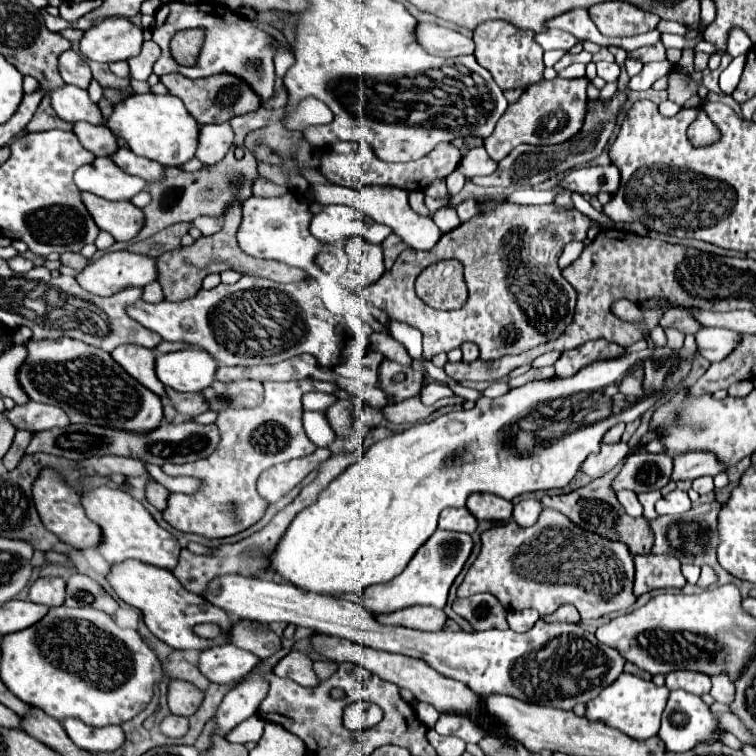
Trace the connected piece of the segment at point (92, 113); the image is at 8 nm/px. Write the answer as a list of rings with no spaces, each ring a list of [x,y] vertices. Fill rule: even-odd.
[[[63,85],[59,89],[53,89],[49,97],[51,97],[51,107],[63,121],[69,123],[87,121],[93,125],[99,125],[103,121],[99,107],[89,99],[87,91],[77,89],[75,85]]]

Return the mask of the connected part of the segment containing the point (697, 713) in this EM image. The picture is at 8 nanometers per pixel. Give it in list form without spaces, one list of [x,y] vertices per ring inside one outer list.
[[[671,691],[663,719],[661,719],[661,729],[659,729],[659,735],[669,753],[685,753],[685,751],[695,749],[701,743],[721,741],[723,733],[725,729],[719,725],[717,715],[711,713],[709,705],[705,705],[701,697],[687,691]]]

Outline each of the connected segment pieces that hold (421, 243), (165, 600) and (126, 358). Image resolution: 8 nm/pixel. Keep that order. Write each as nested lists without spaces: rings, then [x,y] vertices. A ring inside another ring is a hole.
[[[319,183],[319,185],[311,185],[311,193],[315,197],[317,203],[321,205],[329,205],[329,203],[343,203],[343,205],[351,205],[357,211],[369,215],[375,221],[381,221],[383,225],[389,225],[393,229],[395,235],[399,235],[411,249],[415,251],[429,251],[443,235],[443,231],[433,223],[431,217],[421,217],[417,215],[409,203],[407,203],[407,191],[401,191],[397,187],[365,187],[365,189],[349,189],[349,187],[337,187],[331,183]]]
[[[129,559],[129,561],[123,561],[123,563],[113,565],[109,569],[107,581],[119,599],[123,599],[127,605],[137,607],[141,611],[147,629],[157,639],[161,639],[163,643],[167,643],[173,649],[199,649],[199,651],[203,651],[207,647],[217,645],[217,641],[205,641],[193,633],[193,627],[197,623],[217,623],[223,629],[229,629],[229,625],[231,625],[231,619],[227,613],[221,613],[221,609],[209,605],[205,599],[201,599],[201,595],[189,593],[175,579],[175,575],[169,569],[161,569],[161,567],[147,565],[147,563],[137,561],[137,559]]]
[[[121,345],[117,347],[111,357],[141,385],[145,385],[149,391],[153,391],[157,397],[165,399],[165,385],[155,375],[155,353],[151,349],[139,347],[139,345]]]

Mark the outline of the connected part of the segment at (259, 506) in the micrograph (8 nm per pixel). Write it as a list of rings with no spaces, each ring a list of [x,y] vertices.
[[[299,379],[299,381],[265,381],[265,399],[255,409],[223,409],[217,413],[217,429],[221,441],[217,451],[207,459],[185,463],[185,465],[165,465],[165,473],[169,475],[189,475],[201,479],[201,487],[191,495],[169,495],[167,509],[163,511],[163,519],[183,533],[197,533],[207,539],[223,539],[245,531],[255,525],[265,509],[267,501],[259,497],[255,483],[259,475],[277,465],[281,461],[291,461],[297,457],[311,455],[317,445],[307,437],[301,423],[301,397],[307,391],[325,391],[335,393],[337,385],[315,381],[315,379]]]

